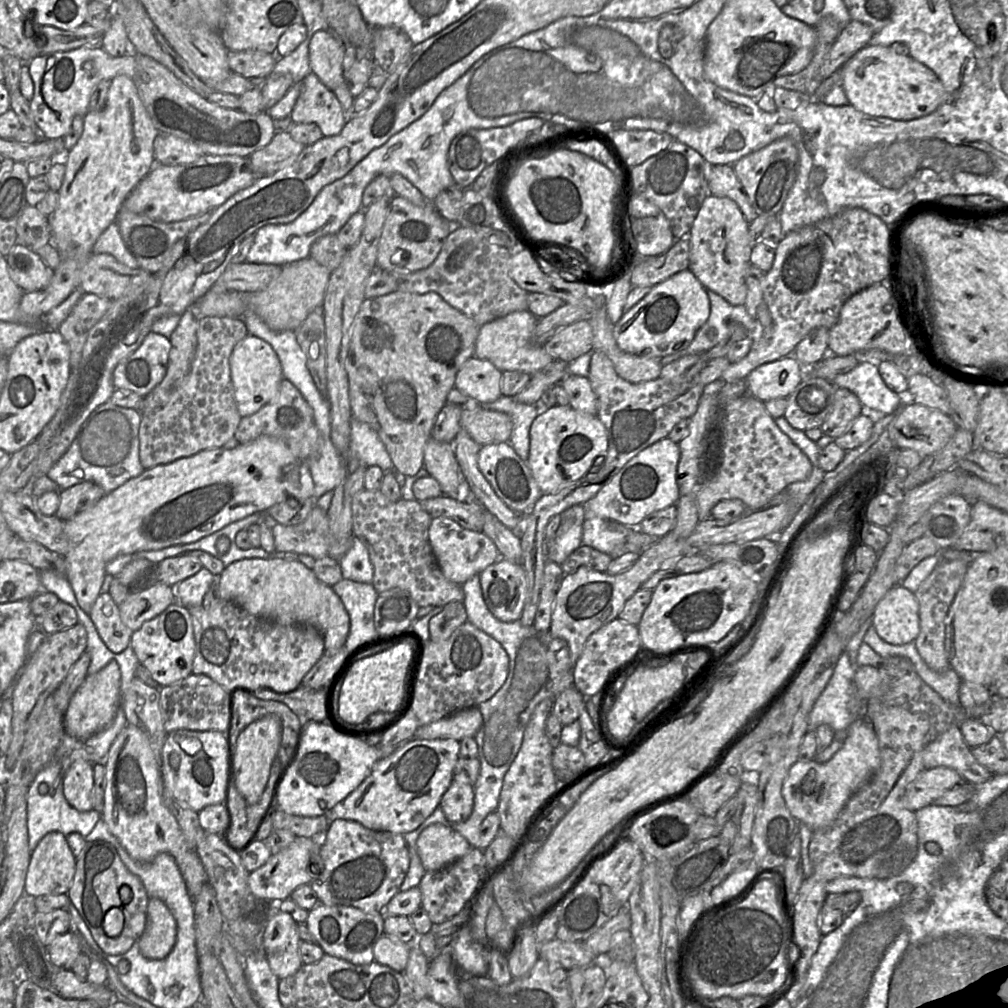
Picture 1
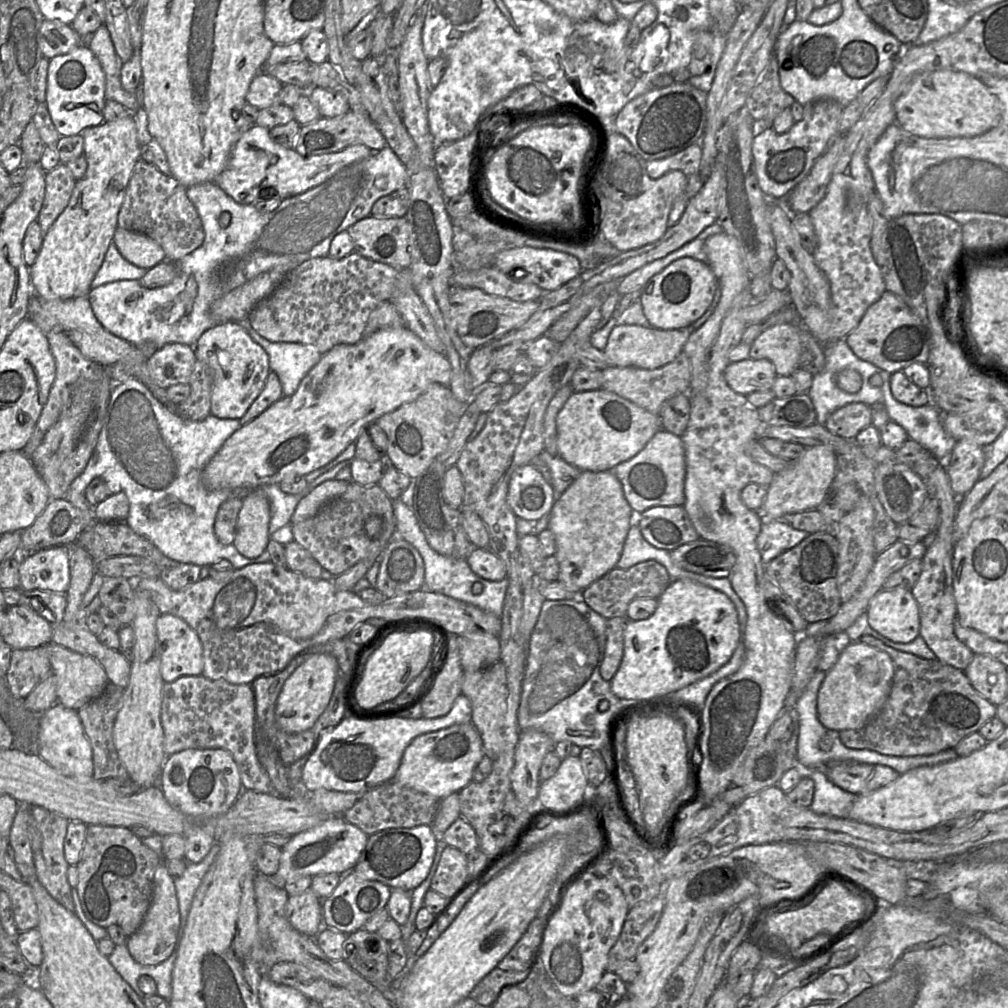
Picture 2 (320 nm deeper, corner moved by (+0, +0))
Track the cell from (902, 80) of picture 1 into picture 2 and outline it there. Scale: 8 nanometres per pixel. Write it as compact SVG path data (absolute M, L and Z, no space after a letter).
M937 70L917 76L895 103L895 122L923 138L974 137L997 126L1002 107L985 84L970 74Z

